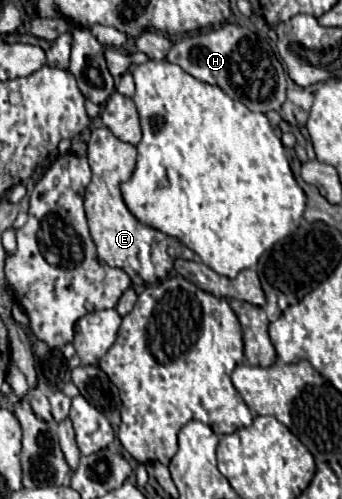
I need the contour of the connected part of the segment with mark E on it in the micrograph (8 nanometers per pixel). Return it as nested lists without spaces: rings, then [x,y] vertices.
[[[95,128],[91,132],[89,166],[93,170],[91,184],[85,192],[85,212],[89,220],[89,230],[97,246],[97,254],[109,266],[117,266],[129,274],[133,286],[145,288],[149,284],[163,282],[173,270],[173,258],[167,254],[167,236],[155,228],[141,224],[125,206],[121,198],[121,184],[133,176],[137,150],[131,144],[121,142],[107,128]]]

